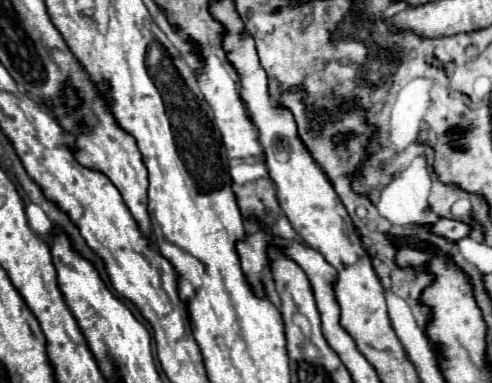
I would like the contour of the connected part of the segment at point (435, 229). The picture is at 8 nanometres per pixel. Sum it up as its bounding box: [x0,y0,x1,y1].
[430,218,470,242]

